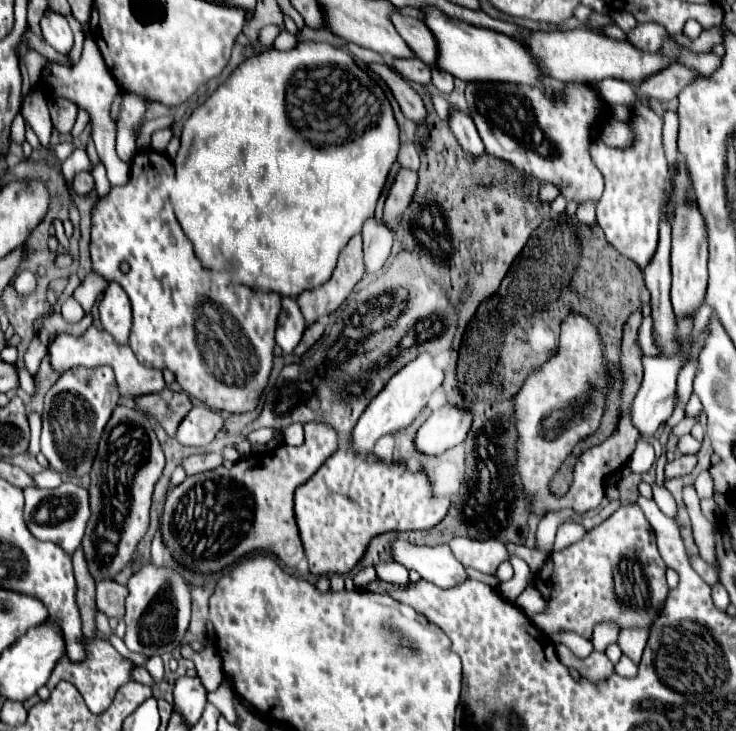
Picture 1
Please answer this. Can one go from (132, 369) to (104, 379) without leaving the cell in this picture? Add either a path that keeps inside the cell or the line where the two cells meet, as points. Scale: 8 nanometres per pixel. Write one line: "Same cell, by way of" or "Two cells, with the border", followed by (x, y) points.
Two cells, with the border (80, 367), (83, 367), (84, 370), (93, 370), (95, 367), (103, 366), (112, 367), (115, 374), (115, 385), (118, 387), (119, 395), (122, 398)

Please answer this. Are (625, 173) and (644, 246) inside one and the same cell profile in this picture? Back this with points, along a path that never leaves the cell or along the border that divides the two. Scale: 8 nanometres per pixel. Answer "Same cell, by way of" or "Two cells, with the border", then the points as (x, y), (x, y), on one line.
Same cell, by way of (643, 246)

